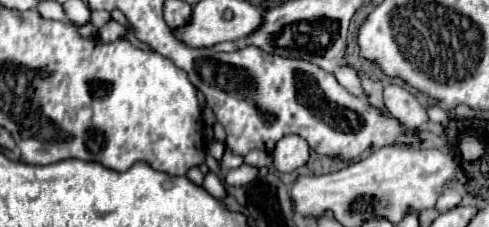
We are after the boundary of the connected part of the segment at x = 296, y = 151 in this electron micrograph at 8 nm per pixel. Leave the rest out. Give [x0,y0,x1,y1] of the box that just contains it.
[272,136,310,172]

